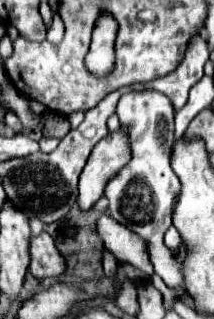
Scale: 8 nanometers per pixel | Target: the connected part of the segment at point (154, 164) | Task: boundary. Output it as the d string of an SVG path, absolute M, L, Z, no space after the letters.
M132 91L120 97L116 115L120 117L122 125L130 127L132 159L106 185L110 213L116 221L124 223L148 243L154 271L164 279L164 283L168 287L182 287L182 265L162 243L164 231L172 225L172 207L176 205L176 195L180 195L180 181L170 167L174 147L174 107L170 99L158 91Z

